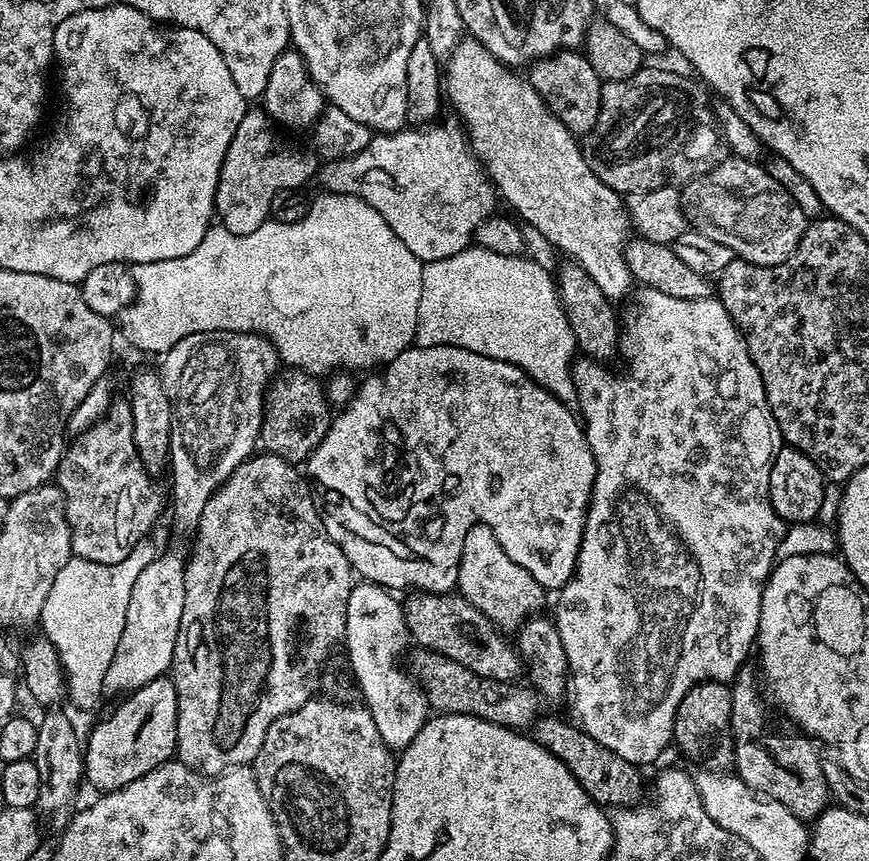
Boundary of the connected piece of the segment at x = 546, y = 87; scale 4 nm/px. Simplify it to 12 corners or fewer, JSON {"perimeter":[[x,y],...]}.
{"perimeter":[[580,50],[531,65],[526,79],[573,134],[591,133],[601,79]]}

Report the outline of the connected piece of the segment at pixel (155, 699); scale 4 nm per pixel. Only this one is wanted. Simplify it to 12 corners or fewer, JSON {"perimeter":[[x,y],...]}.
{"perimeter":[[161,678],[86,736],[84,776],[113,792],[173,759],[178,698]]}

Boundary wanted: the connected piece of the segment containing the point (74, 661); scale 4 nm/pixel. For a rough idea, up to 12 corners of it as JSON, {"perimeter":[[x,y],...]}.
{"perimeter":[[151,551],[73,558],[38,624],[74,707],[102,697]]}

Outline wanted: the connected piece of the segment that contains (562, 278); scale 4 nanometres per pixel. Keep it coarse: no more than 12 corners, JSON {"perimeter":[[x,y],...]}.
{"perimeter":[[575,262],[554,273],[576,347],[616,356],[621,321],[613,301]]}

